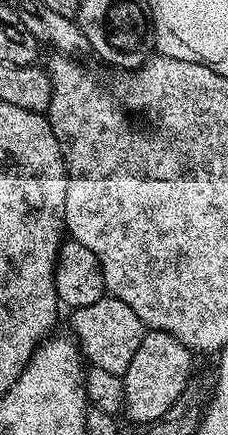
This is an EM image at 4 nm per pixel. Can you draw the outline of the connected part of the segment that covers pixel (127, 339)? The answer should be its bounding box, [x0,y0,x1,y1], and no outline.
[70,295,145,375]

